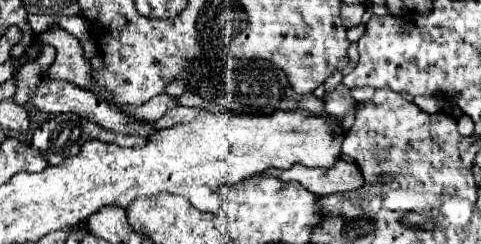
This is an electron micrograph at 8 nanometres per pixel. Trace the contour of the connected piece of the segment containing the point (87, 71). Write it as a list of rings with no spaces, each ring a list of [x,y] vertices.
[[[54,26],[54,30],[46,30],[46,32],[38,34],[36,40],[48,42],[50,46],[56,48],[56,60],[52,62],[50,74],[46,78],[70,80],[78,86],[84,86],[84,88],[92,90],[96,96],[100,96],[100,100],[118,108],[112,94],[108,90],[100,88],[98,82],[92,78],[92,66],[90,66],[90,62],[84,54],[84,48],[80,46],[78,38],[74,38],[66,30],[60,30],[58,26]]]

